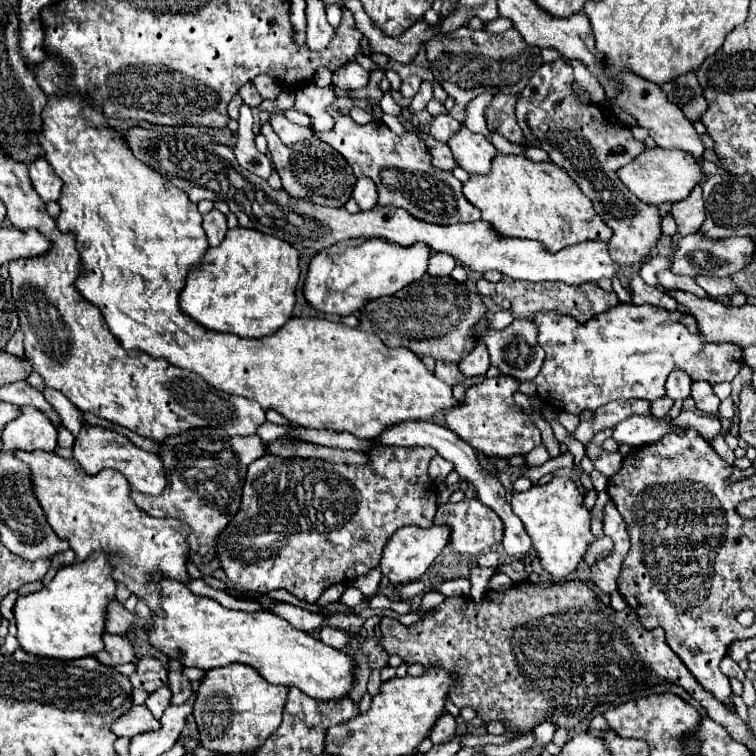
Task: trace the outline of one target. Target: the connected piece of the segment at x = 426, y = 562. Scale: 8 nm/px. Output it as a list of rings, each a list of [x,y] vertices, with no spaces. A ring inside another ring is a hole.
[[[405,526],[399,528],[385,544],[383,548],[383,556],[381,556],[381,574],[389,578],[391,584],[395,586],[403,586],[409,582],[419,580],[427,568],[431,566],[431,562],[439,556],[439,552],[445,548],[449,540],[449,528],[445,526],[431,526],[431,528],[415,528],[415,526]]]

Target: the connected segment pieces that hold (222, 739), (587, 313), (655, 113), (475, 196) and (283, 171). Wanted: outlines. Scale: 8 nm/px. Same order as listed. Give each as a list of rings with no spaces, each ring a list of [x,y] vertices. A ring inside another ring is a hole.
[[[229,664],[223,668],[205,670],[199,682],[197,700],[193,704],[199,742],[219,754],[245,754],[259,748],[267,736],[277,730],[277,724],[281,724],[287,690],[289,688],[285,686],[269,684],[261,674],[255,674],[255,668],[245,664]]]
[[[503,278],[497,286],[497,294],[493,296],[493,302],[501,304],[503,298],[511,300],[511,312],[517,318],[529,318],[535,312],[561,312],[565,316],[575,318],[577,322],[587,322],[599,312],[605,312],[613,306],[619,304],[619,298],[615,292],[605,292],[597,284],[561,284],[561,282],[529,282],[529,280],[513,280],[513,278]]]
[[[621,76],[621,78],[625,82],[625,88],[623,88],[621,96],[617,96],[617,100],[613,100],[611,104],[633,114],[637,118],[639,126],[649,130],[649,136],[655,140],[657,146],[679,148],[679,150],[691,154],[693,158],[701,160],[703,152],[705,152],[701,136],[695,132],[693,124],[683,116],[683,112],[675,104],[669,104],[665,92],[657,84],[649,84],[647,80],[641,80],[639,76]]]
[[[497,152],[491,162],[491,172],[485,176],[471,174],[463,184],[463,194],[483,212],[483,220],[489,222],[499,236],[537,240],[549,252],[559,252],[565,246],[585,240],[609,242],[613,236],[577,182],[553,162],[533,162],[527,156]]]
[[[263,126],[261,134],[269,142],[269,154],[271,154],[273,166],[279,172],[283,188],[287,190],[289,196],[309,198],[311,202],[333,206],[333,208],[341,208],[351,198],[357,178],[353,176],[353,170],[349,168],[349,164],[337,150],[333,150],[327,144],[321,144],[317,140],[311,140],[311,142],[305,142],[305,144],[299,144],[293,148],[283,146],[281,140],[271,130],[271,126]]]

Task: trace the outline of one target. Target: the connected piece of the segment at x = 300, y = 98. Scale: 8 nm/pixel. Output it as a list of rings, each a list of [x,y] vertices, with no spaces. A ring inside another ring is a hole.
[[[309,86],[309,88],[299,88],[295,92],[295,108],[307,116],[311,116],[311,126],[315,130],[329,130],[333,128],[333,118],[327,114],[327,106],[331,100],[335,100],[335,90],[333,86]]]

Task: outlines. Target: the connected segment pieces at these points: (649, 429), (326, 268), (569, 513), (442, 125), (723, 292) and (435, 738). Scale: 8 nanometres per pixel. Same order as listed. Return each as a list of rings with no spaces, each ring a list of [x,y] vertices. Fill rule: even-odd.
[[[631,416],[629,420],[623,420],[613,430],[613,440],[621,444],[631,446],[645,446],[653,440],[659,440],[661,436],[669,434],[673,430],[671,418],[655,418],[655,416]]]
[[[355,238],[337,242],[333,248],[321,250],[309,264],[303,286],[307,302],[327,314],[347,316],[363,308],[369,300],[391,296],[427,272],[431,248],[425,242],[399,246],[385,238]]]
[[[555,476],[547,484],[533,484],[533,488],[525,492],[513,492],[511,506],[521,518],[541,566],[555,578],[565,578],[571,574],[587,552],[587,546],[595,540],[589,530],[591,516],[583,506],[583,494],[579,486],[567,476]]]
[[[439,114],[433,118],[429,132],[433,138],[447,142],[449,136],[453,136],[453,132],[457,132],[457,128],[461,128],[461,124],[451,114]]]
[[[701,276],[697,278],[697,284],[711,296],[711,298],[719,298],[719,296],[731,296],[735,292],[733,282],[729,278],[709,278],[709,276]]]
[[[445,712],[445,714],[441,714],[439,720],[433,724],[433,728],[431,728],[431,732],[429,732],[429,738],[431,738],[433,744],[443,744],[443,742],[447,742],[453,734],[455,734],[455,718],[453,718],[449,712]]]

